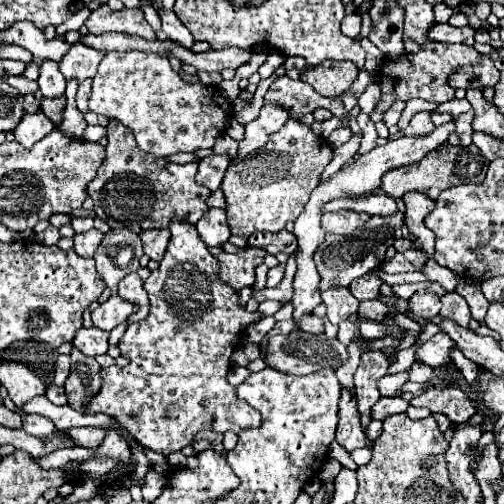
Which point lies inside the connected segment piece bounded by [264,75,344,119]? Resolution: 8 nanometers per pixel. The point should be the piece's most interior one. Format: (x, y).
(299, 98)

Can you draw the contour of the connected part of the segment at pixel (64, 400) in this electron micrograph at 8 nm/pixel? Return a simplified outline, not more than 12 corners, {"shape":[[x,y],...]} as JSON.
{"shape":[[47,387],[46,397],[55,405],[68,404],[63,387]]}

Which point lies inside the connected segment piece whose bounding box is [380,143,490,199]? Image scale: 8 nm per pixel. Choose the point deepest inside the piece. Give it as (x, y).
(447, 166)

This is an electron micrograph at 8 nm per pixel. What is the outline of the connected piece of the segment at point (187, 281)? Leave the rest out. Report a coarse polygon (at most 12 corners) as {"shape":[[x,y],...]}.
{"shape":[[172,219],[150,313],[84,413],[164,457],[260,413],[226,381],[250,323]]}

